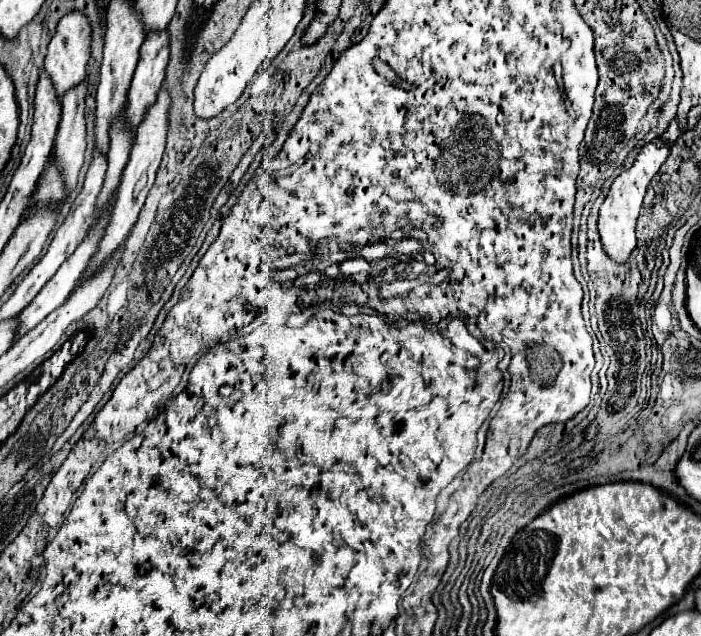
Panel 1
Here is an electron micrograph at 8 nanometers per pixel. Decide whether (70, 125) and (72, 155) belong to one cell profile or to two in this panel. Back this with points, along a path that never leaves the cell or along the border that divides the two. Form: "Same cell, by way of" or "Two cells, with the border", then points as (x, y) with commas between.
Same cell, by way of (63, 140)

